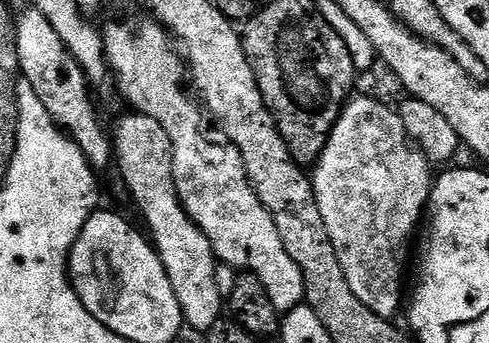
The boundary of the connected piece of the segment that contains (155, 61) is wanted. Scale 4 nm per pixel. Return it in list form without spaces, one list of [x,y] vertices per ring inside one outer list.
[[[149,21],[142,22],[139,26],[125,26],[122,22],[114,22],[107,30],[104,30],[106,60],[109,73],[112,75],[112,82],[114,78],[123,100],[130,105],[127,107],[131,111],[156,120],[156,124],[160,124],[160,128],[164,128],[164,132],[168,132],[168,140],[172,140],[174,149],[174,183],[178,189],[178,199],[182,201],[187,216],[202,229],[204,236],[208,236],[214,249],[215,258],[219,262],[227,262],[239,272],[249,272],[258,277],[260,284],[264,284],[272,304],[280,312],[303,305],[306,297],[304,276],[300,272],[296,260],[292,260],[292,256],[288,256],[288,252],[284,248],[284,240],[280,240],[280,232],[276,228],[272,216],[264,208],[264,204],[258,199],[256,192],[250,187],[241,156],[233,146],[229,144],[221,146],[218,142],[209,142],[202,135],[204,110],[191,97],[184,85],[183,59],[177,49],[170,50],[172,38],[166,27],[157,21]]]

